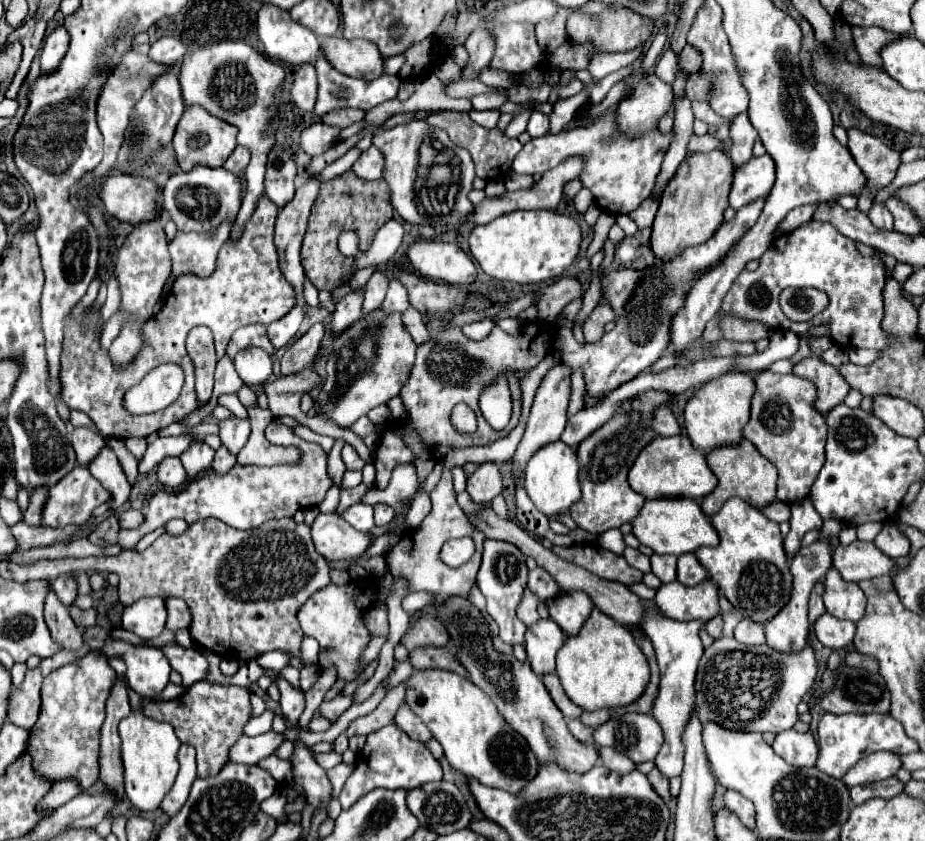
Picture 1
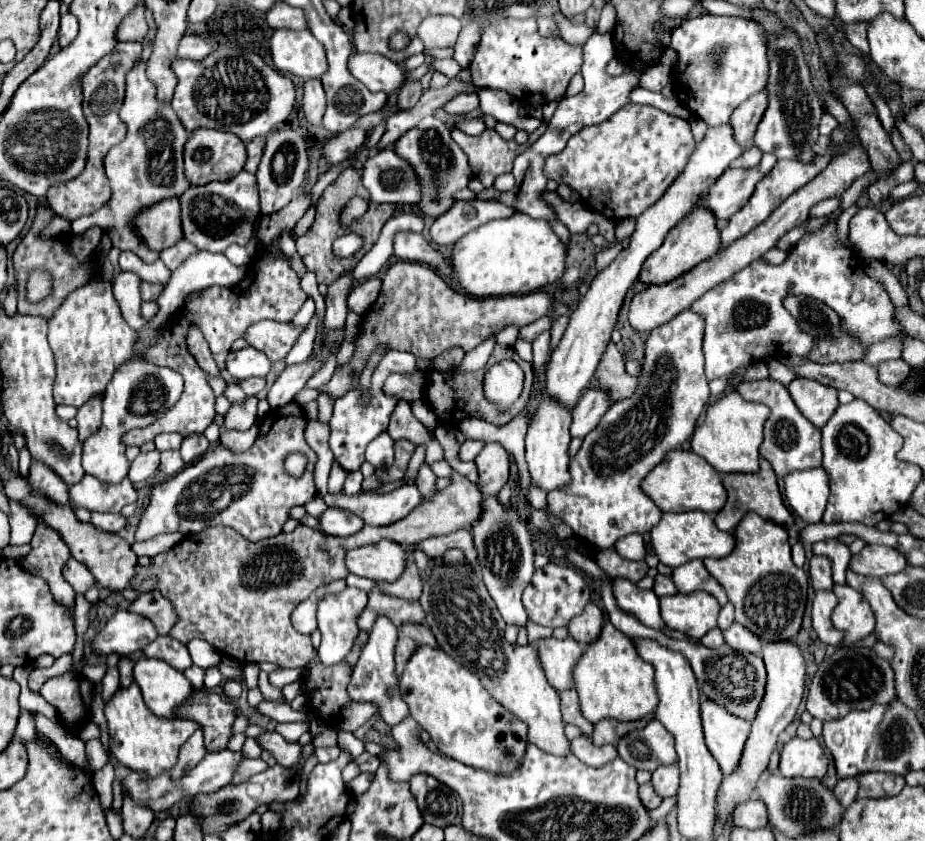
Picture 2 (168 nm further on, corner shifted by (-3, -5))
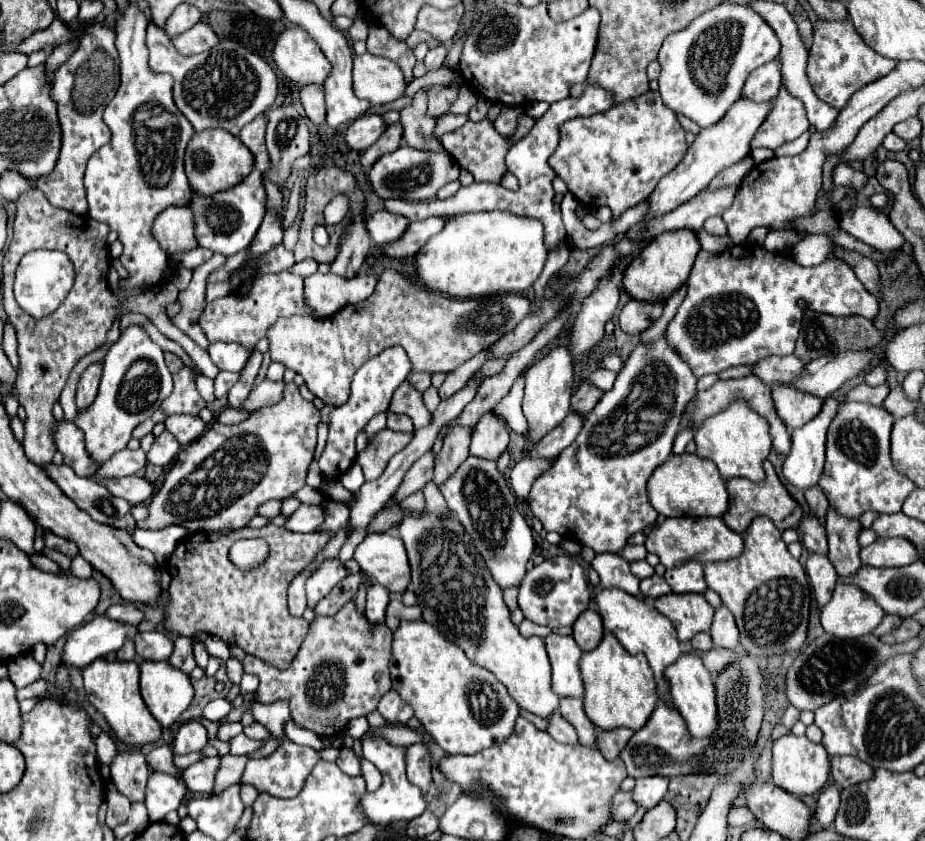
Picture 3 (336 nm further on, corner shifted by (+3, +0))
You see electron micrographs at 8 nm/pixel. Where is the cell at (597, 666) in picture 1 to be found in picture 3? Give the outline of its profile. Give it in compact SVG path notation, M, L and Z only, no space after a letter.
M606 633L602 643L584 653L580 659L580 671L584 679L584 711L588 719L604 731L628 727L638 731L646 725L652 711L656 709L656 681L644 655L630 655L612 633Z

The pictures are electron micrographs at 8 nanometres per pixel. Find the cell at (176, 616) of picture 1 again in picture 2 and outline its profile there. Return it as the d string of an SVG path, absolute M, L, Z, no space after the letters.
M146 592L146 594L138 596L128 610L150 618L154 622L158 634L168 634L172 630L172 626L178 622L178 614L176 614L172 602L168 602L168 598L164 598L160 592Z

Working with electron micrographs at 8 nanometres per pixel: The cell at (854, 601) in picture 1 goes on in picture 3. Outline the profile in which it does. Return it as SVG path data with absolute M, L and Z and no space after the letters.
M838 583L832 599L822 607L820 623L834 637L860 637L872 633L884 619L884 609L862 589Z

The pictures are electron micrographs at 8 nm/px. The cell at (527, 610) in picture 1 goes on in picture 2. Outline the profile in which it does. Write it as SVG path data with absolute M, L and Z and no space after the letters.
M528 620L526 624L526 630L528 630L528 640L530 644L538 638L546 638L546 636L552 636L552 628L546 628L546 626L540 626L540 624L534 624L532 620Z

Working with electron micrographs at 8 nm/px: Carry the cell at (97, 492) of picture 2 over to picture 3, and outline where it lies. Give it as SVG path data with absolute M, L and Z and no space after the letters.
M130 475L124 479L116 479L116 481L102 481L102 485L108 487L116 497L126 499L130 505L144 503L154 493L152 481L138 477L138 475Z

